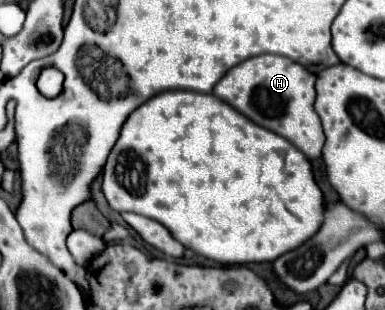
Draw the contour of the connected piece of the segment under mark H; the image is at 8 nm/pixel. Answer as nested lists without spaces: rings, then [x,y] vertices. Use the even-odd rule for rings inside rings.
[[[262,54],[232,68],[214,86],[214,94],[244,114],[248,120],[290,140],[308,160],[316,160],[322,154],[324,132],[322,122],[314,112],[314,82],[316,76],[294,60],[276,54]]]

